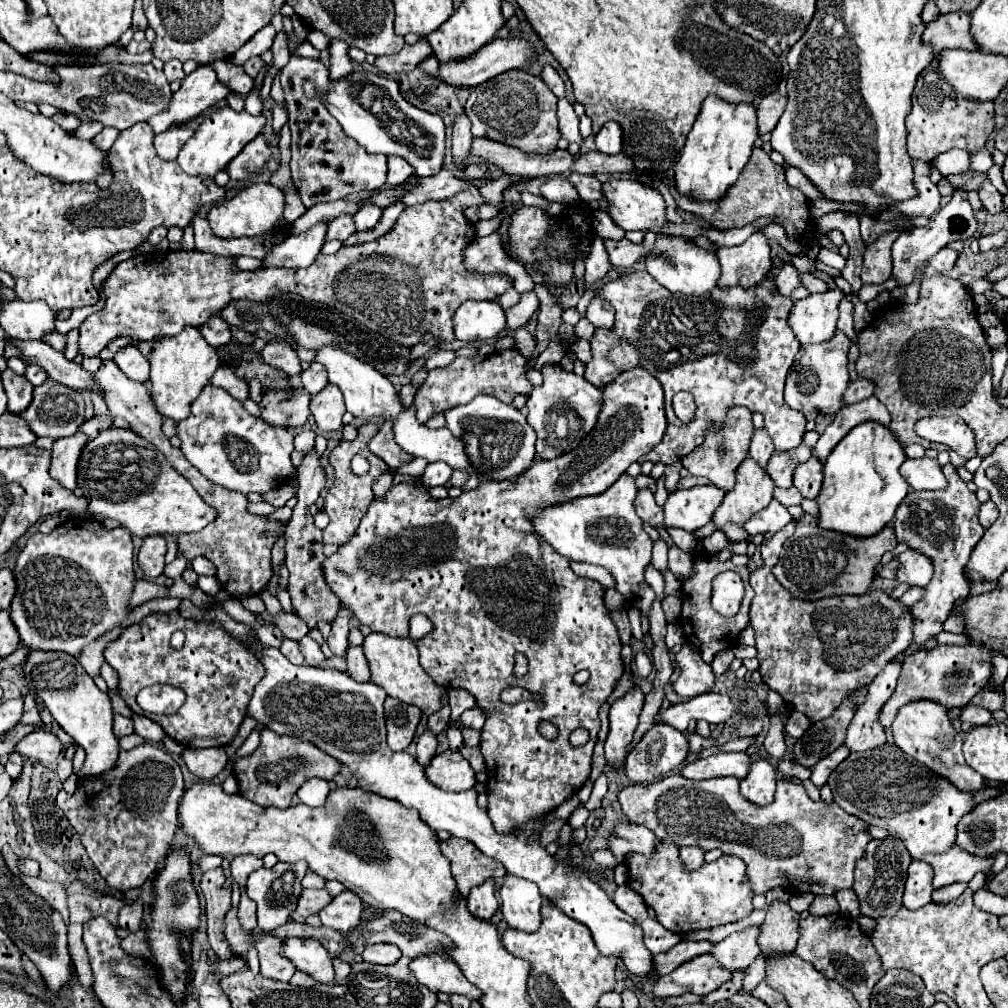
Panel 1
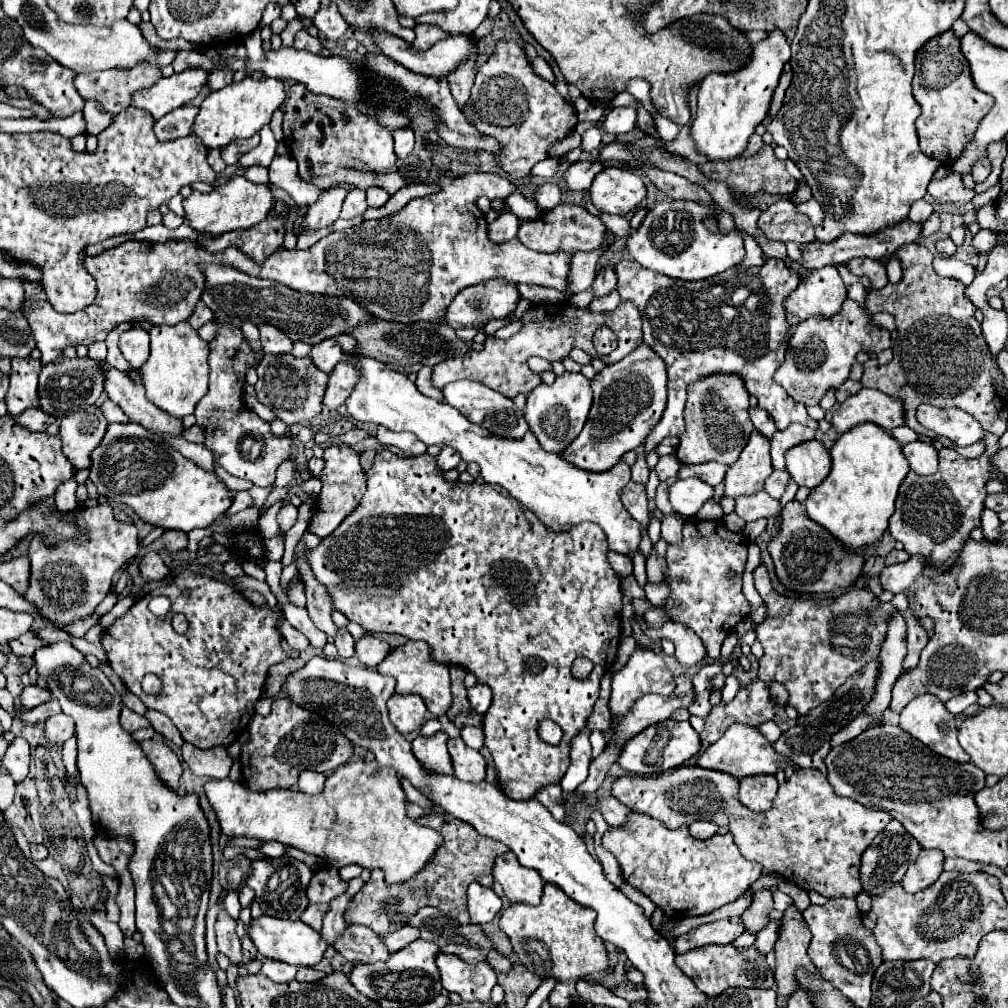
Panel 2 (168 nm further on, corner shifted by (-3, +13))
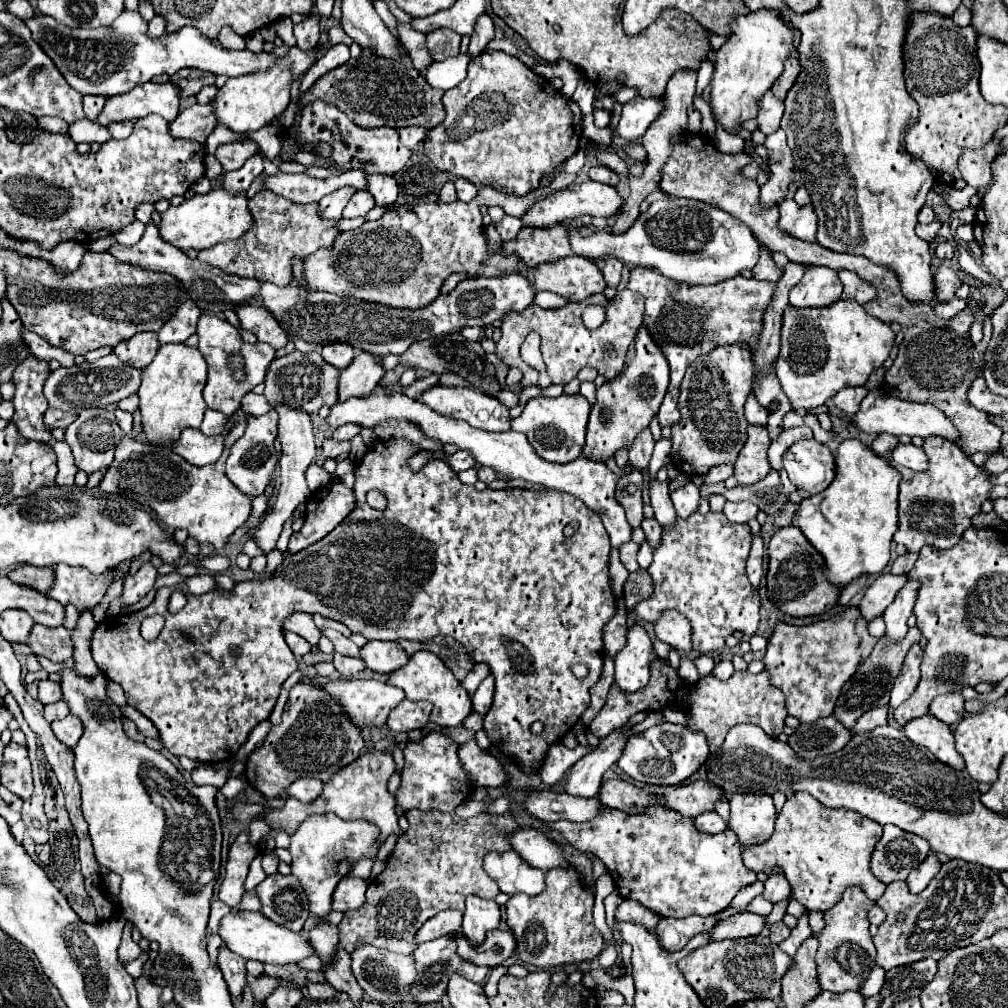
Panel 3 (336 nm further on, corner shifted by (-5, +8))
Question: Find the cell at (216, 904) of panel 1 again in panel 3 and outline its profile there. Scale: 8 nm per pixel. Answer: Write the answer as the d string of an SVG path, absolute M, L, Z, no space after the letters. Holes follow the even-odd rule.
M220 946L220 954L218 954L218 966L224 974L224 980L228 984L228 990L232 994L232 998L240 998L242 988L246 986L246 968L244 968L246 960L242 960L238 954L230 952L226 946Z

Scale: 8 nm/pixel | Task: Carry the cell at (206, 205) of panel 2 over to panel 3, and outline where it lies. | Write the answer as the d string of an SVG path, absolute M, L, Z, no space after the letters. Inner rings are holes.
M218 188L208 194L194 194L190 200L184 200L180 206L170 206L166 212L162 212L160 236L180 250L188 248L204 250L212 248L218 242L244 236L252 226L254 226L254 216L250 214L246 192L230 194L228 190Z

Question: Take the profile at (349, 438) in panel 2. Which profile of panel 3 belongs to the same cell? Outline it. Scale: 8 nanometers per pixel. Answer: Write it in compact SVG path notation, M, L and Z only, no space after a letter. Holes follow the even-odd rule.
M324 440L322 442L322 450L328 458L338 458L340 454L346 454L350 452L350 440L344 440L344 442L336 442L336 440Z

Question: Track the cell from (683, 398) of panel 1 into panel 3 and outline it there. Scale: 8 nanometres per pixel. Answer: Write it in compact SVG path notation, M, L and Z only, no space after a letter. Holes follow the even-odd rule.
M722 346L716 348L710 356L700 356L686 372L682 388L680 388L680 414L682 420L674 424L672 428L672 464L676 470L688 474L688 476L702 476L706 474L714 464L734 464L736 456L740 454L742 446L746 444L746 428L748 422L744 418L744 402L750 394L754 380L754 362L752 354L746 352L746 348L730 348Z

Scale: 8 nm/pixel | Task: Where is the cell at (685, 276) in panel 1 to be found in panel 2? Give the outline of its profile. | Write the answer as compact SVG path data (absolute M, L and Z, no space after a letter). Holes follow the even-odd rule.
M660 201L648 211L644 221L626 239L628 255L642 267L682 281L700 281L740 265L744 257L742 233L738 229L730 233L710 231L704 225L706 217L718 217L714 209L694 201Z

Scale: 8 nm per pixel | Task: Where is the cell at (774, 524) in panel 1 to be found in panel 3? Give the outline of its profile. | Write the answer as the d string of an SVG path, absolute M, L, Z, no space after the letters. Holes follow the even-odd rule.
M726 502L724 506L724 514L730 522L750 522L752 518L756 518L758 512L758 506L750 502Z

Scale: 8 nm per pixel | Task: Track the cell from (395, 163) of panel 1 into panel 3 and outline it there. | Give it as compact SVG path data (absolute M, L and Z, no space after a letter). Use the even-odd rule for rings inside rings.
M418 126L402 128L402 130L400 130L400 142L402 142L406 148L414 148L420 140L424 140L424 136L426 136L426 130L424 130L424 128L418 128Z

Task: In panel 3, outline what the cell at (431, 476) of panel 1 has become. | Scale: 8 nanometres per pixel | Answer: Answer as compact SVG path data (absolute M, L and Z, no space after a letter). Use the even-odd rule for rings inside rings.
M458 450L458 452L454 452L452 456L448 456L448 464L450 464L450 468L452 468L454 472L460 472L460 470L472 468L472 466L474 466L474 458L470 456L470 452Z

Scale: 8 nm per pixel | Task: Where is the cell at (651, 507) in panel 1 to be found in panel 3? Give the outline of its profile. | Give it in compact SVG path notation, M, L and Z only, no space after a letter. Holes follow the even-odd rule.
M646 430L646 432L642 432L642 436L638 436L638 440L634 440L634 444L630 448L626 448L628 450L628 456L630 456L632 468L636 468L640 472L646 472L648 470L654 444L656 442L654 442L650 430Z

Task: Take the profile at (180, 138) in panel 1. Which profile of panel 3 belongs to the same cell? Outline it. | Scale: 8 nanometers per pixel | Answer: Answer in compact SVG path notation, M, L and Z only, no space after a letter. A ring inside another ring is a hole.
M194 104L182 110L174 122L170 122L170 136L188 138L204 144L214 128L216 128L216 118L212 104Z

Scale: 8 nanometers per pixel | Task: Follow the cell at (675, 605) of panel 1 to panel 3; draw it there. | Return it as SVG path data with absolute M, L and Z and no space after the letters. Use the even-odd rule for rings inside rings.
M638 570L636 574L630 574L630 578L624 584L624 600L626 600L626 608L630 610L632 606L636 606L642 600L648 600L652 596L652 578L646 570Z

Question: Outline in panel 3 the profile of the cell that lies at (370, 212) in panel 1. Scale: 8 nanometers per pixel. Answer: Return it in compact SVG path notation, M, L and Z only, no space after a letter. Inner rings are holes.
M368 176L370 180L370 186L368 186L368 192L374 196L376 200L376 206L390 206L396 202L398 198L398 184L392 176Z

